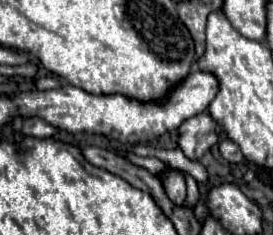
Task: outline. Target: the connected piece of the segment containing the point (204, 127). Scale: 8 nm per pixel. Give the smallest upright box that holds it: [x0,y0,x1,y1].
[180,111,220,159]

